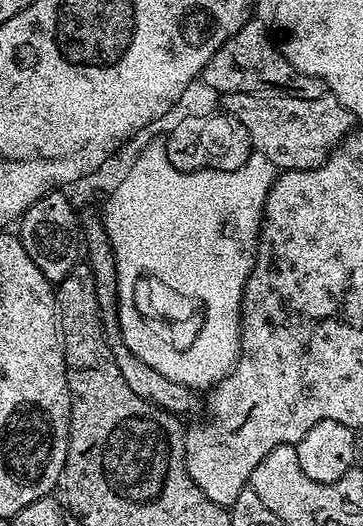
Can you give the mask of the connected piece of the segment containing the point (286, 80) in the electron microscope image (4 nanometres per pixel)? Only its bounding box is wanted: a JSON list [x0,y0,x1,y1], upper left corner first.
[201,18,327,98]

